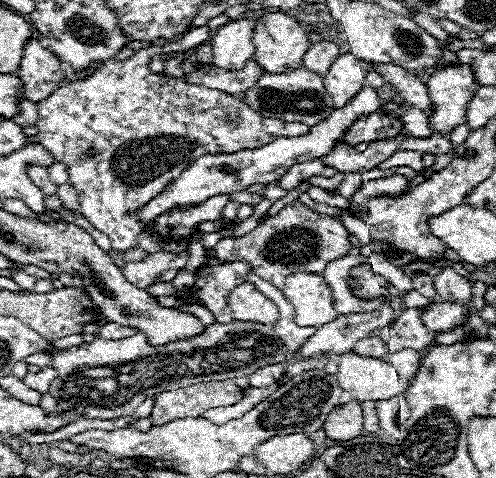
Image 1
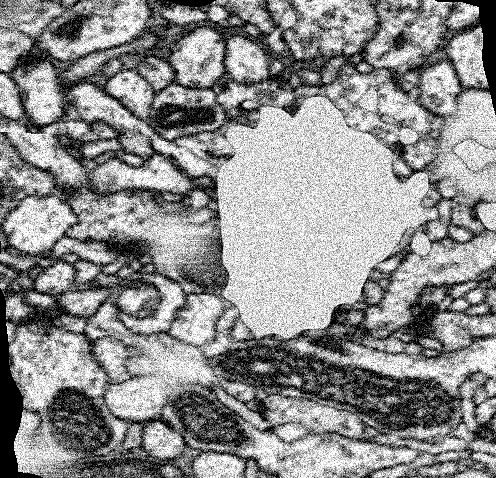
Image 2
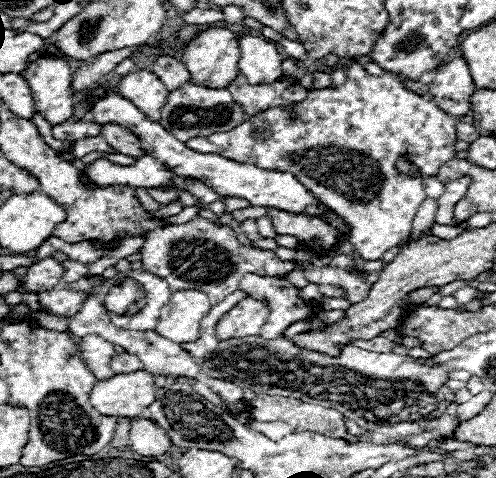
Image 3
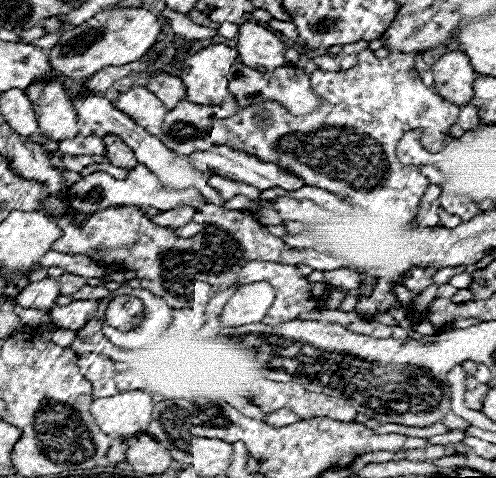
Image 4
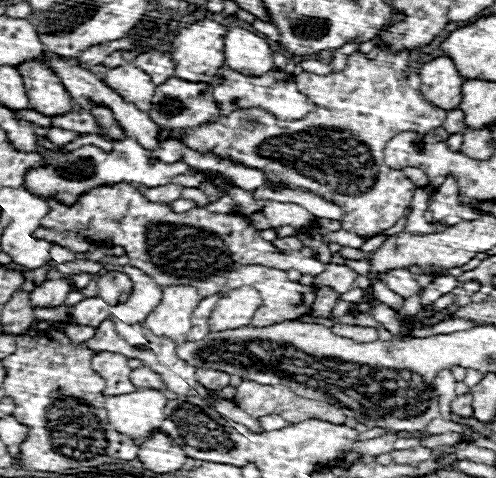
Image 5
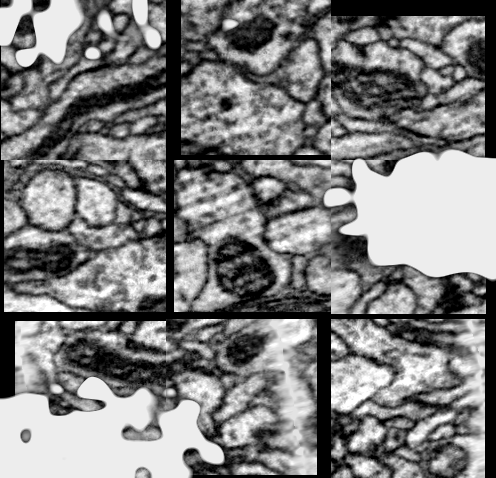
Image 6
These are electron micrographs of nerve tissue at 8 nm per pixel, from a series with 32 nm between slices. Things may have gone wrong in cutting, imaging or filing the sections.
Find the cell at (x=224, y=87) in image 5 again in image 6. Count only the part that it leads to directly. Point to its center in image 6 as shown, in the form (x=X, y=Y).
(x=113, y=235)

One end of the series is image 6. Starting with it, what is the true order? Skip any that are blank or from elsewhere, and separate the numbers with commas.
6, 1, 3, 2, 4, 5

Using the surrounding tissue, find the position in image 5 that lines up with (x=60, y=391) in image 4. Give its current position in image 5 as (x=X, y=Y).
(x=73, y=388)

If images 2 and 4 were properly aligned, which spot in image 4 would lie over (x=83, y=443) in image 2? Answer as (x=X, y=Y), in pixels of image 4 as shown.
(x=69, y=456)

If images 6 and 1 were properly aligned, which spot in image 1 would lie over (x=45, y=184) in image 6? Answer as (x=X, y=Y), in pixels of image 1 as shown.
(x=283, y=26)

